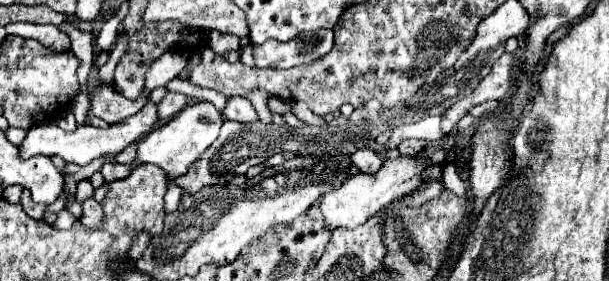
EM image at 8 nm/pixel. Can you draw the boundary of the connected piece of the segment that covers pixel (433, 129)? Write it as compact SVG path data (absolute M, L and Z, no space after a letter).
M424 117L418 123L406 123L398 125L392 131L390 141L386 143L388 147L398 147L404 139L424 139L424 141L438 141L442 139L444 133L440 129L440 117Z

